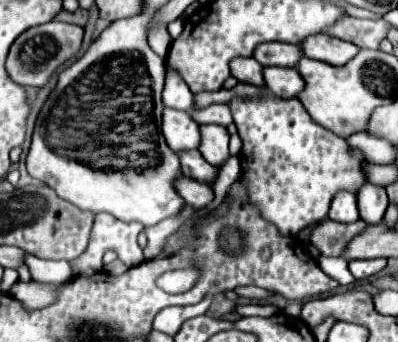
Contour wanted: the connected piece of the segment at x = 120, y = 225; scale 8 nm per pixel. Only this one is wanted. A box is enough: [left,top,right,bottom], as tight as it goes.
[72,213,144,275]

